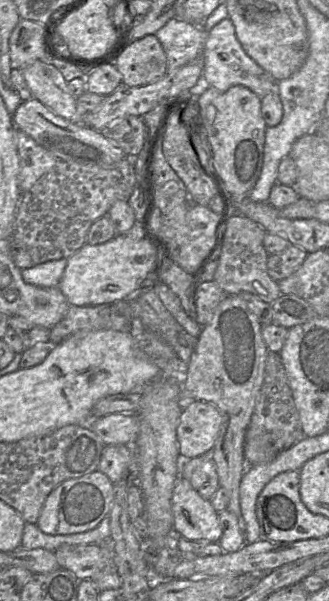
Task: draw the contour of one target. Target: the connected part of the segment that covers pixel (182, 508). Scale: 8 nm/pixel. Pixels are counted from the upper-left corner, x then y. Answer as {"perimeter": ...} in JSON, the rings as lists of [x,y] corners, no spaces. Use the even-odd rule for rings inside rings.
{"perimeter":[[[179,478],[171,500],[173,528],[177,536],[187,540],[218,542],[223,530],[218,512],[209,500],[204,499],[184,478]]]}

